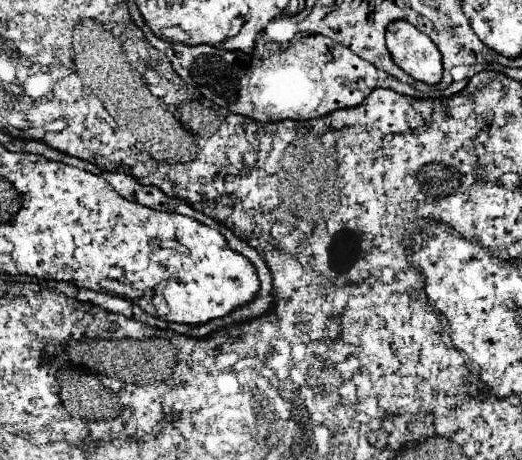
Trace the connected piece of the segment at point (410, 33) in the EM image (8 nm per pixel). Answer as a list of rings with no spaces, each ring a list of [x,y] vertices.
[[[405,20],[387,28],[387,48],[395,64],[411,78],[425,84],[439,84],[443,78],[443,58],[429,36]]]

